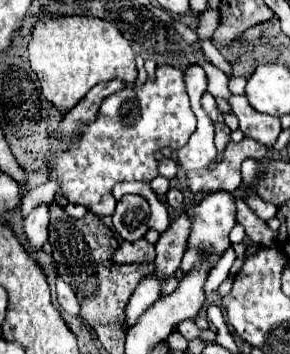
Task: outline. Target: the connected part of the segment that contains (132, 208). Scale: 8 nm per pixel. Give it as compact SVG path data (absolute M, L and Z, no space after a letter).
M127 194L117 202L113 212L113 228L125 242L135 242L149 230L149 204L143 196Z

